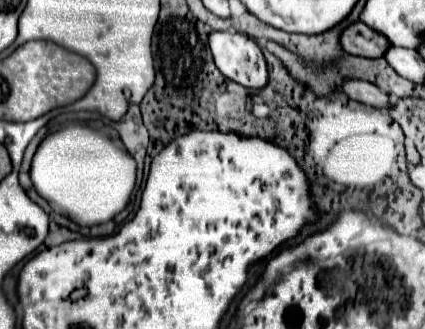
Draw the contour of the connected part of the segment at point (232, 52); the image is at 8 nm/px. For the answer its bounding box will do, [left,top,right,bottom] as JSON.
[209,32,267,90]

